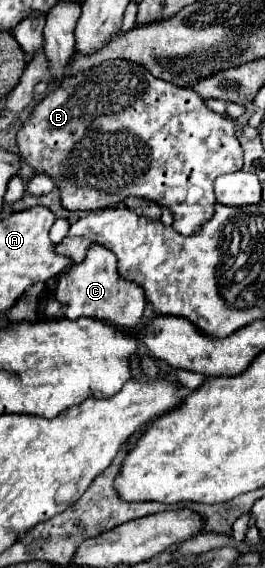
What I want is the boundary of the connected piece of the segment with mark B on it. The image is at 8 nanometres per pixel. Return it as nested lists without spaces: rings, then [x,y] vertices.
[[[125,63],[125,75],[101,75],[101,71],[89,69],[89,71],[81,71],[77,75],[67,73],[59,85],[59,89],[55,89],[49,97],[45,97],[43,101],[37,103],[33,115],[25,121],[25,125],[21,127],[19,135],[17,135],[17,149],[19,155],[23,157],[23,161],[27,165],[31,165],[37,173],[47,173],[51,175],[51,179],[57,181],[57,187],[61,191],[61,203],[67,211],[75,211],[75,213],[89,213],[89,211],[99,211],[101,207],[111,207],[115,203],[119,203],[125,197],[141,197],[141,199],[149,199],[161,207],[171,209],[173,213],[173,229],[177,229],[181,235],[195,235],[195,231],[199,231],[209,219],[211,213],[215,211],[215,193],[213,193],[213,183],[219,175],[225,173],[235,173],[241,169],[243,165],[243,149],[235,137],[237,131],[237,123],[225,115],[213,113],[211,109],[207,109],[203,105],[203,99],[199,99],[199,95],[191,89],[183,89],[183,87],[175,87],[173,83],[155,79],[151,73],[143,71],[141,67],[135,69],[131,63]]]

